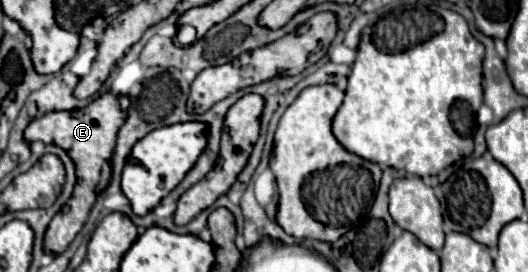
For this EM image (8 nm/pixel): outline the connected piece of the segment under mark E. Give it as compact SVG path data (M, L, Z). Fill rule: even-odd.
M103 94L95 98L91 104L87 104L83 110L73 110L73 112L47 112L39 118L35 118L23 138L25 142L45 142L45 144L55 144L63 148L69 158L75 164L75 174L77 174L77 184L73 190L73 196L67 200L67 204L57 212L57 216L51 220L45 238L43 238L43 248L47 254L61 254L65 248L71 244L71 240L77 236L81 226L87 220L87 214L91 206L95 204L97 192L99 192L99 180L101 180L101 168L103 162L107 162L113 156L113 144L119 126L125 122L125 112L129 106L127 96L113 96L113 94Z

